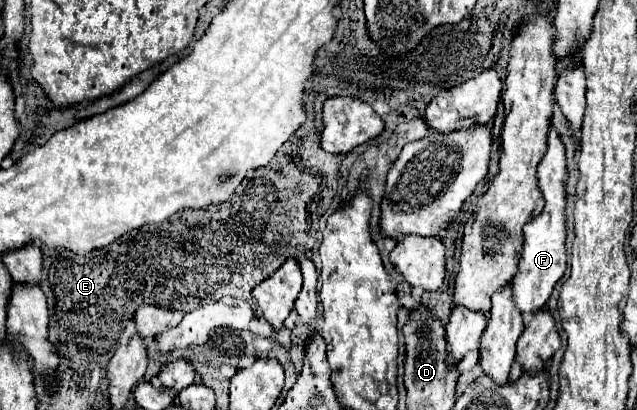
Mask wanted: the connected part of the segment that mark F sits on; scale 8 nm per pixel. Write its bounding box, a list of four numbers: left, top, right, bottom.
[511,129,567,313]

